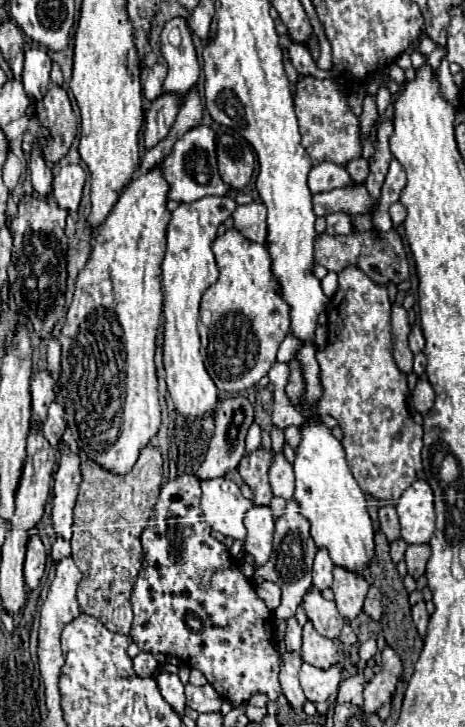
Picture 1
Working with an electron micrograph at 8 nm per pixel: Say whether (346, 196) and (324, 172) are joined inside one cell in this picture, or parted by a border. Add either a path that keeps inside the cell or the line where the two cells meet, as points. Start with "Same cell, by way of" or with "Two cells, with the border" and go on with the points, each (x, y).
Two cells, with the border (312, 194), (324, 193), (327, 191), (332, 191), (333, 189), (348, 187), (351, 185)

